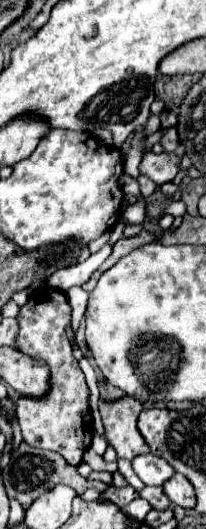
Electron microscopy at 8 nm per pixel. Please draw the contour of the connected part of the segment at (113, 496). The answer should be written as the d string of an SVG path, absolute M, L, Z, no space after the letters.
M109 485L109 489L103 491L103 499L111 501L111 503L115 503L115 505L119 505L119 507L129 505L129 503L131 503L133 499L137 499L137 497L139 497L139 493L137 493L131 485L127 485L127 487L123 487L123 489Z

